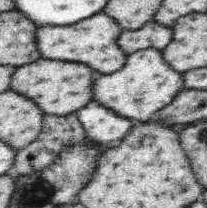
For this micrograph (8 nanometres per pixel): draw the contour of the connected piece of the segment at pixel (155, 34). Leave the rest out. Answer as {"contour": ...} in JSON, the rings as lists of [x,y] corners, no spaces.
{"contour":[[[153,20],[145,24],[143,28],[123,31],[118,44],[129,55],[146,48],[163,50],[169,46],[173,35],[171,26]]]}

